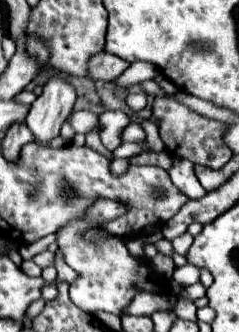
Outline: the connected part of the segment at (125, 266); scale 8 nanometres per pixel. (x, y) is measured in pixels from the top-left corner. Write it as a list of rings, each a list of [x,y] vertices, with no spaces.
[[[96,198],[94,204],[90,204],[86,208],[86,214],[82,218],[62,226],[62,230],[56,232],[56,244],[58,244],[66,264],[80,274],[80,278],[70,284],[70,298],[82,310],[88,310],[88,312],[104,310],[104,312],[122,316],[124,310],[130,306],[136,292],[142,292],[142,290],[156,292],[156,294],[168,292],[168,284],[162,278],[158,284],[158,278],[154,274],[144,276],[144,274],[150,274],[150,270],[146,268],[146,264],[142,264],[140,260],[130,256],[124,240],[114,238],[110,234],[102,236],[98,240],[84,238],[84,234],[88,230],[106,230],[104,224],[125,214],[126,211],[126,205],[108,200],[108,198]]]

